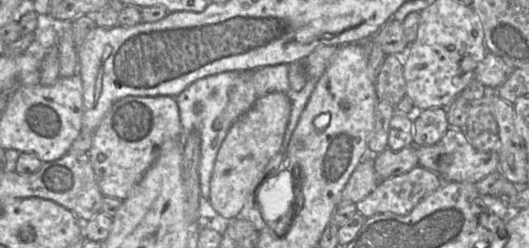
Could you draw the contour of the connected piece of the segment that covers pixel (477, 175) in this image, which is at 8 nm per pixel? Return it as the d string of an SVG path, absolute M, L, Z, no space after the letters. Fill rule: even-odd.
M449 127L440 143L444 154L440 159L439 175L445 182L476 184L499 170L498 152L477 151L463 129Z

